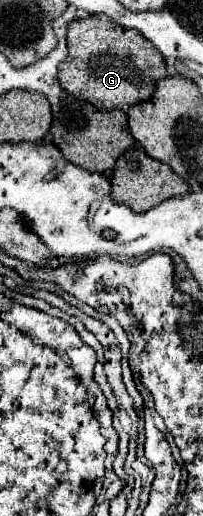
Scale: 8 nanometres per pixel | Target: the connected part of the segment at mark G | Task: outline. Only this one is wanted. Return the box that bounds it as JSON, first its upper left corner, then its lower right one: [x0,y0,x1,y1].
[60,16,168,110]

